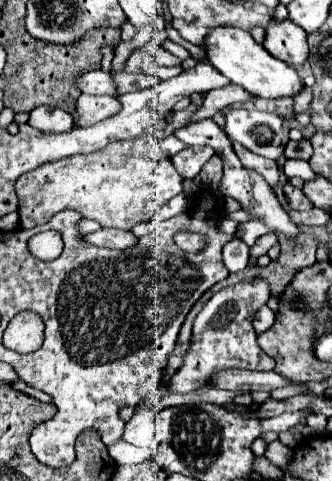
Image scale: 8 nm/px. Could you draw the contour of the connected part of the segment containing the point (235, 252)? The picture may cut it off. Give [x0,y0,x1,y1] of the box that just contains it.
[222,238,250,272]

